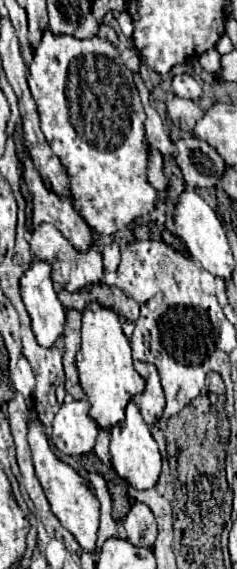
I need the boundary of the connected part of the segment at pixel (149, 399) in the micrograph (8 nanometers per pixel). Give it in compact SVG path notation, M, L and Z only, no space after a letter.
M135 362L133 364L135 370L139 372L139 376L143 376L143 380L147 382L143 394L135 396L133 402L137 404L143 420L153 426L159 418L161 418L161 412L163 412L163 406L165 406L165 396L163 396L163 390L161 390L161 382L159 382L159 376L157 376L157 370L153 364L145 364L145 362Z

